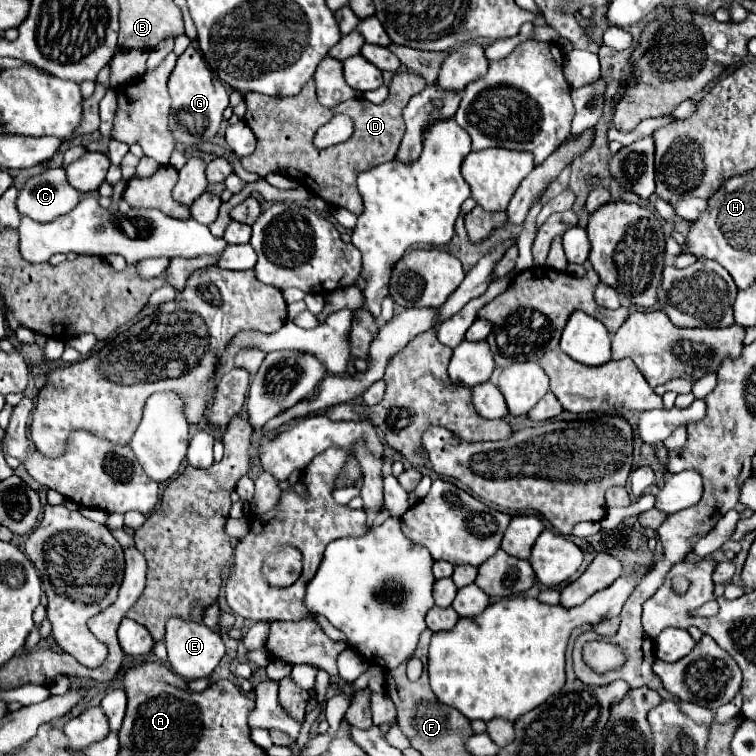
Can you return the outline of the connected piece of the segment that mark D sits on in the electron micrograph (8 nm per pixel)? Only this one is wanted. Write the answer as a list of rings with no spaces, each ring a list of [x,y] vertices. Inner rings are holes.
[[[397,73],[389,85],[389,97],[385,99],[385,103],[373,105],[367,99],[349,99],[345,103],[339,103],[337,107],[323,107],[317,101],[313,81],[305,83],[299,95],[285,97],[285,99],[261,95],[261,93],[247,93],[245,121],[257,137],[257,149],[241,163],[247,171],[257,173],[259,177],[265,177],[271,171],[283,173],[303,183],[303,187],[309,187],[315,195],[325,199],[329,205],[343,207],[359,215],[363,211],[363,201],[359,197],[357,183],[355,183],[357,175],[361,171],[367,171],[369,167],[395,159],[397,147],[405,133],[401,111],[415,93],[425,89],[425,85],[427,85],[425,79],[421,79],[421,75],[417,73]],[[339,113],[353,119],[353,125],[355,125],[353,137],[345,143],[339,143],[327,149],[317,149],[313,145],[315,131],[321,125],[325,125],[333,115],[339,115]]]

